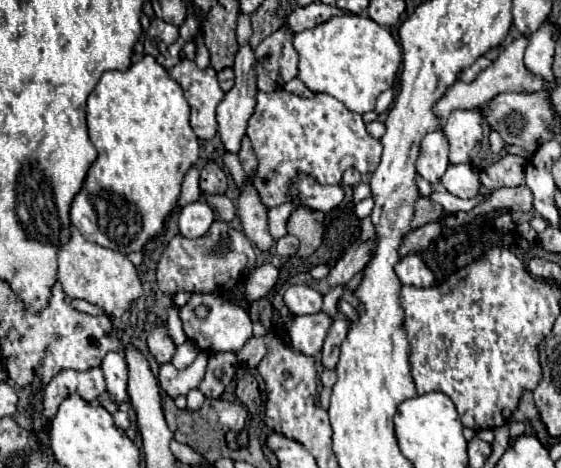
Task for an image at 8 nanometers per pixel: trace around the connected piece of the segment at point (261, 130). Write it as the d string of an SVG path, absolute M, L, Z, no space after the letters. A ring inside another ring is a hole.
M283 88L269 94L257 92L257 104L247 126L247 136L259 160L253 186L267 210L271 210L273 206L281 206L291 198L289 190L293 182L297 180L297 174L309 174L321 184L341 184L343 172L347 168L357 168L363 176L367 176L367 174L373 174L373 170L377 170L377 162L381 162L381 142L367 134L361 114L347 110L339 100L335 100L329 94L299 98L295 94L289 94Z

